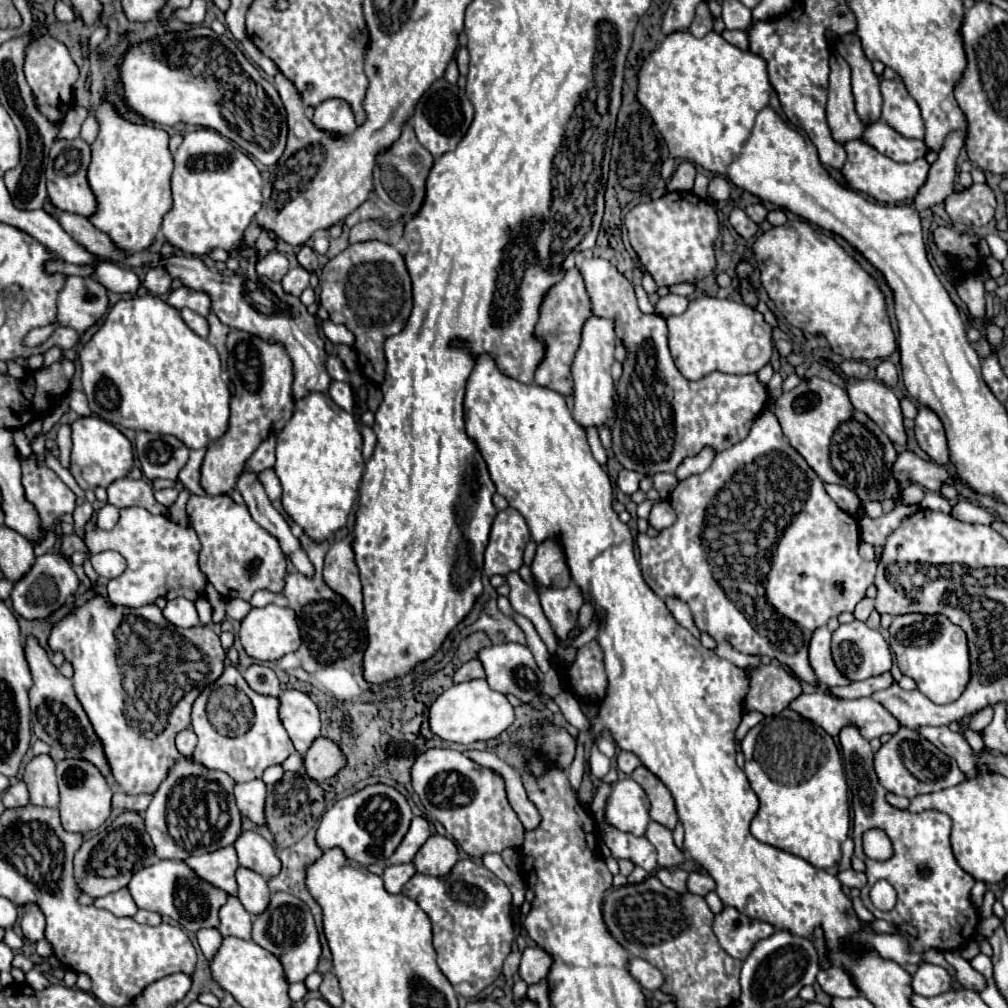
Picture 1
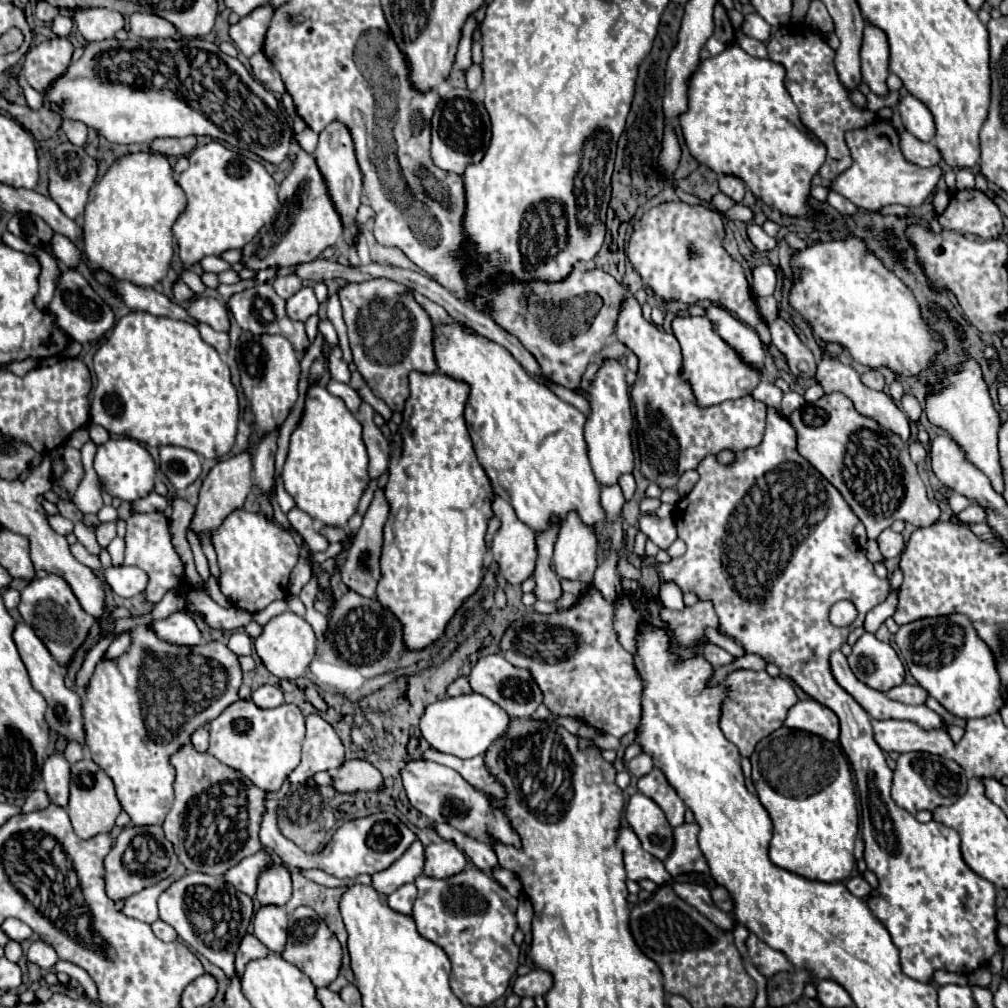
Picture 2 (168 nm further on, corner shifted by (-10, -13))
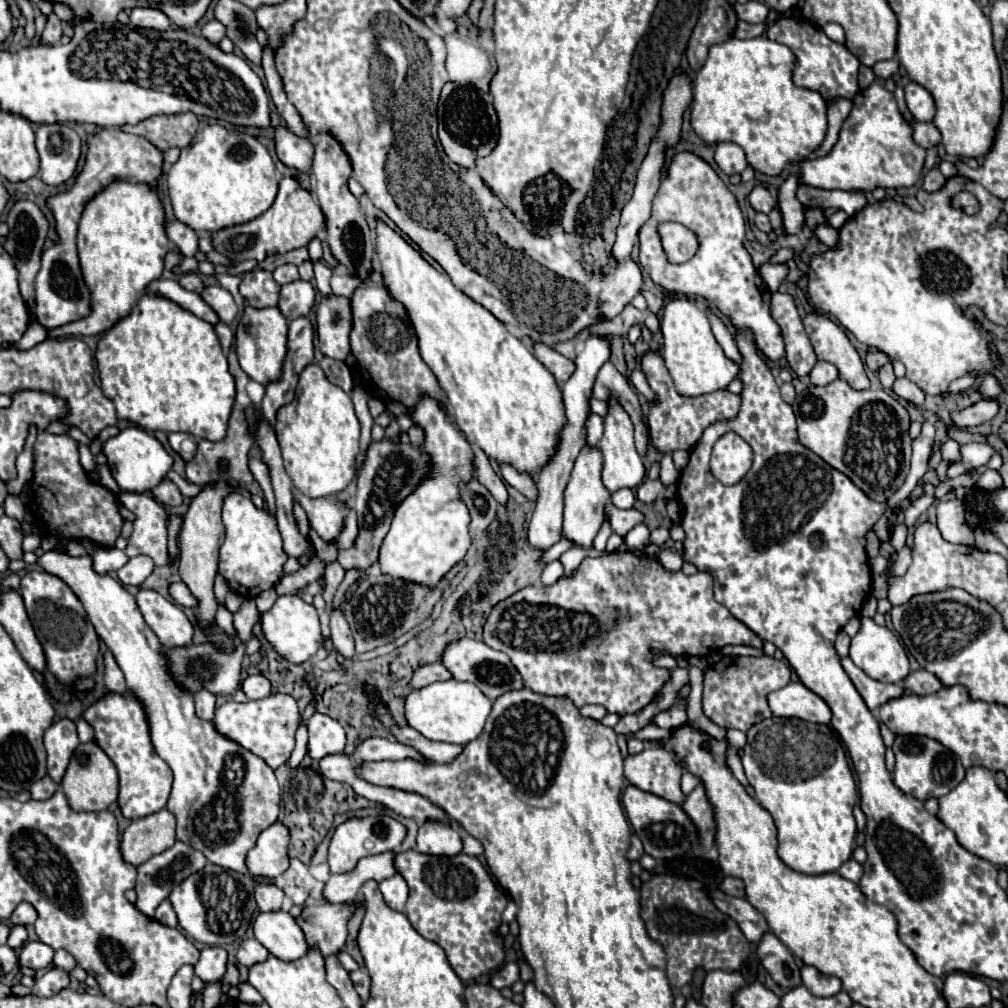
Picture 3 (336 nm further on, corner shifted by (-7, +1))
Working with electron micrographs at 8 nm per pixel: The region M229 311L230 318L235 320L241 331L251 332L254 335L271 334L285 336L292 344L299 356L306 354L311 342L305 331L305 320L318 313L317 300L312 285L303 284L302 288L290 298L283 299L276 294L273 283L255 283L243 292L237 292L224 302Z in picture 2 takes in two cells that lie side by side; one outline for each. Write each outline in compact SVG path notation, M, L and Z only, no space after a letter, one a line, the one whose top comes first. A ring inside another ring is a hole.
M268 281L255 283L254 287L232 294L230 299L224 303L229 311L230 318L235 320L241 331L251 332L254 335L271 334L285 336L299 356L306 354L306 351L308 351L311 342L307 338L305 323L292 320L288 316L286 310L287 299L280 298L276 294L273 283Z
M303 284L302 288L287 298L286 310L288 316L295 321L302 321L318 313L319 301L317 300L312 285Z

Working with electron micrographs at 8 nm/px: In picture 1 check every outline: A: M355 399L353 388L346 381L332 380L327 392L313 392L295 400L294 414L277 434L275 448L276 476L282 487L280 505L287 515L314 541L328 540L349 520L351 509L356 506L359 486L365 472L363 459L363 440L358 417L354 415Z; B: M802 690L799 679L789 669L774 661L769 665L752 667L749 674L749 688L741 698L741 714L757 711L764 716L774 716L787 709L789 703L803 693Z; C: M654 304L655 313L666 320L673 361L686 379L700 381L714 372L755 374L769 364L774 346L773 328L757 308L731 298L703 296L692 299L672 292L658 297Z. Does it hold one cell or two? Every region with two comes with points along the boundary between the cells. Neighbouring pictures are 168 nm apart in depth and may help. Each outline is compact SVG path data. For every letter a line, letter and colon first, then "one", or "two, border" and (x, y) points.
A: two, border (327, 392), (341, 408), (352, 413)
B: one
C: two, border (692, 299), (682, 312), (665, 318)

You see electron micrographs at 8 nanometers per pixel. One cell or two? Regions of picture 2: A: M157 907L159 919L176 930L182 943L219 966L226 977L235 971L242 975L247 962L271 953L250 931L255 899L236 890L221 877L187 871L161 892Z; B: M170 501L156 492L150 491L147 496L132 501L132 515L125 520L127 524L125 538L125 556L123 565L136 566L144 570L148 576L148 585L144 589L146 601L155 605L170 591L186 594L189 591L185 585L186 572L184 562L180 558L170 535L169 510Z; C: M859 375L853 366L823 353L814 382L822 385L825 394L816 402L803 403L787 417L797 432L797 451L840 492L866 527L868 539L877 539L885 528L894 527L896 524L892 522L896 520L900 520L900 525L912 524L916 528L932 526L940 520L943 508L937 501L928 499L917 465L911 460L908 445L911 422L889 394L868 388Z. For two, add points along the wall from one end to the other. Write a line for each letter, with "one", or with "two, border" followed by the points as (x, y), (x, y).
A: two, border (249, 930), (240, 939), (234, 954), (235, 970)
B: two, border (165, 513), (153, 511), (132, 514)
C: two, border (825, 393), (840, 391), (859, 413), (875, 419), (907, 444)

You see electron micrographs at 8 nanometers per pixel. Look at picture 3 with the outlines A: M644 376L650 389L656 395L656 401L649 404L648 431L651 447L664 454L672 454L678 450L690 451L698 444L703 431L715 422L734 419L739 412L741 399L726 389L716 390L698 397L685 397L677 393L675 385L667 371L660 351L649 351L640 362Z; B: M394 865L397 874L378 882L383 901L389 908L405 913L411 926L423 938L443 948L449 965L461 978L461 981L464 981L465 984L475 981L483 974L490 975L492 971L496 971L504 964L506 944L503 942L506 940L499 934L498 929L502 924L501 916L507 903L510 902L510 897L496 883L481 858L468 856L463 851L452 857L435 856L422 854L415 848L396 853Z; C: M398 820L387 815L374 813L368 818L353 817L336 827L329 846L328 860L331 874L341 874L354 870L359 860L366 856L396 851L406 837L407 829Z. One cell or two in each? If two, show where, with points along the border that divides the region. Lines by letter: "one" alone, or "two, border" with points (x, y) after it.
A: one
B: two, border (397, 874), (403, 878), (408, 889), (404, 912)
C: one

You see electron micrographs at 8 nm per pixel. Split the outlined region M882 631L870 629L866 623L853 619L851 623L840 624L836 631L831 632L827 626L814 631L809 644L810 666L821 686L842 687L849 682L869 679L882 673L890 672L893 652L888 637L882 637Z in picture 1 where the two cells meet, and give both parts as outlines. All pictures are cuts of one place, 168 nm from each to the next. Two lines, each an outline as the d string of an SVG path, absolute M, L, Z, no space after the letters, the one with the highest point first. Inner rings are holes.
M853 619L851 623L840 624L836 631L831 632L831 653L836 667L851 682L869 679L882 673L890 672L893 652L891 652L888 637L882 637L882 631L870 629L866 623Z
M827 626L814 631L809 644L810 666L821 686L842 687L848 685L850 680L835 665L831 653L831 631Z

